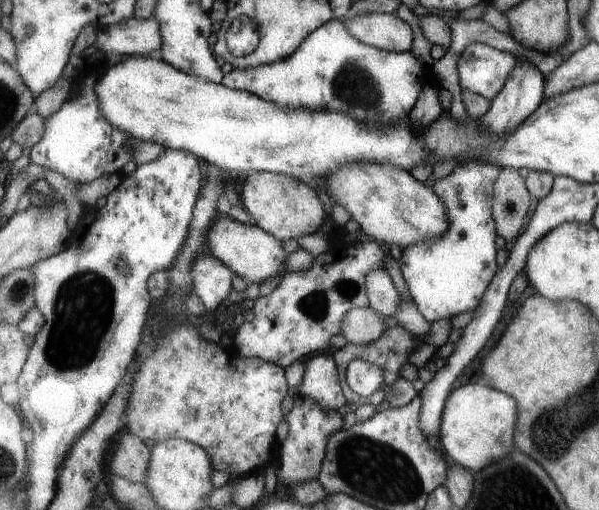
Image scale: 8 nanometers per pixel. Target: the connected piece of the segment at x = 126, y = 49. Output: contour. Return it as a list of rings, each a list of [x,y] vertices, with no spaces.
[[[154,16],[127,19],[99,29],[97,35],[97,50],[122,56],[159,56],[163,46],[161,25]]]

